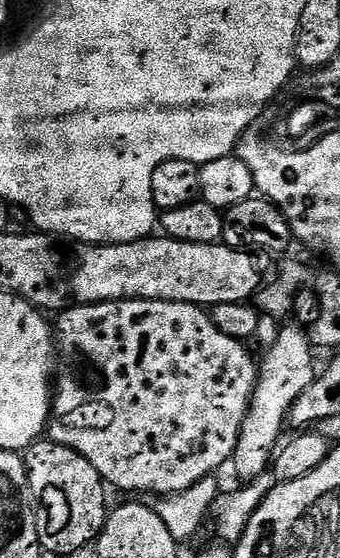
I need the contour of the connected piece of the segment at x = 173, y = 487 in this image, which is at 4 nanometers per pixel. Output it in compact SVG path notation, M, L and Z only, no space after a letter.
M126 298L123 302L93 302L90 306L72 306L69 310L60 311L58 322L55 322L55 342L59 347L59 373L55 378L55 393L53 395L53 405L49 416L49 424L47 427L48 441L58 442L67 448L71 448L75 452L79 452L89 461L95 468L95 472L99 472L99 476L110 487L113 486L117 490L130 490L130 495L141 496L137 494L157 494L156 496L168 496L170 494L178 494L184 490L190 490L196 482L216 475L217 469L221 465L228 463L235 452L235 444L237 443L237 433L241 431L243 420L249 411L249 402L253 399L253 393L257 387L257 379L259 377L258 359L253 359L251 355L245 351L246 343L244 341L232 338L224 334L212 320L212 317L202 307L192 306L189 302L160 302L159 300L151 300L150 298Z

